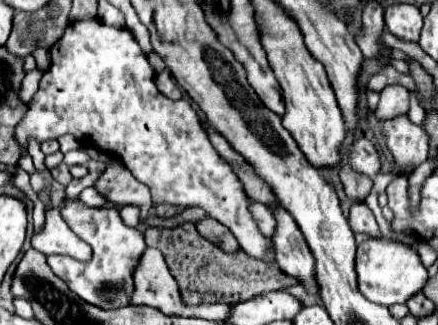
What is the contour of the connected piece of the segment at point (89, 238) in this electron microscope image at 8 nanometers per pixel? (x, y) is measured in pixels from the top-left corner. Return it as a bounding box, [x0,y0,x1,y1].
[47,161,145,309]

